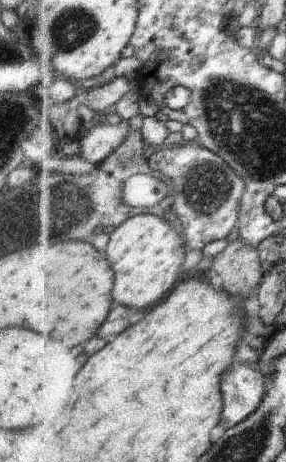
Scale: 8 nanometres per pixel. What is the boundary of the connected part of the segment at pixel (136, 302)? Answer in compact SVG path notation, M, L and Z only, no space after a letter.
M151 214L132 216L109 235L109 244L105 254L114 270L115 286L113 294L116 300L114 300L114 312L110 312L110 320L106 320L106 324L102 326L100 336L116 336L116 334L124 332L130 326L128 314L130 314L131 309L146 312L156 302L160 302L168 292L172 293L181 280L180 274L182 273L182 264L184 264L184 254L188 251L182 234L178 234L168 221Z

